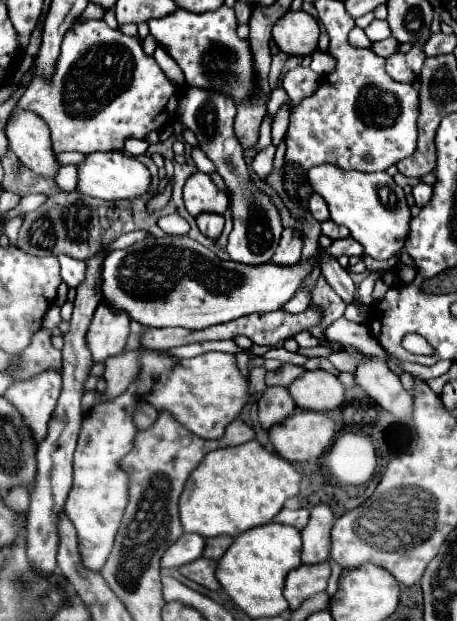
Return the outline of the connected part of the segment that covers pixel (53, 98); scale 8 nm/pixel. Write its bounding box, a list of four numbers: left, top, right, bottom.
[18,20,182,152]

